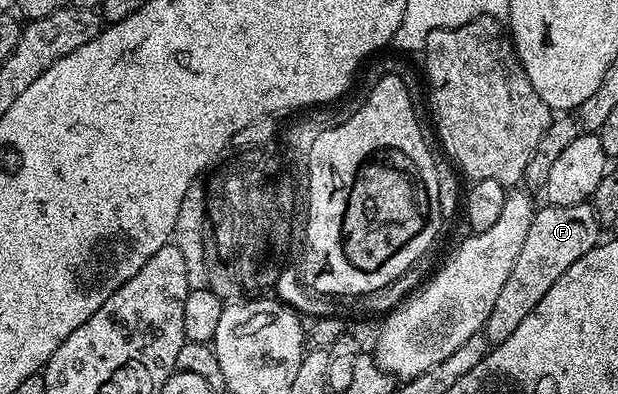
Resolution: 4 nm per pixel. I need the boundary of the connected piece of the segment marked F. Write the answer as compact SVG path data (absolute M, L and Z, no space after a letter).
M589 203L558 207L544 206L538 206L534 210L533 220L527 229L527 237L523 241L523 249L519 249L519 257L515 257L515 265L511 265L511 274L507 277L507 282L504 283L495 301L495 309L491 309L491 317L487 317L485 322L483 334L490 344L496 345L507 341L507 337L511 337L511 333L515 333L517 326L523 322L523 317L527 317L527 313L531 313L531 309L535 309L535 305L543 301L543 297L551 290L551 285L555 285L555 281L559 281L559 277L563 277L563 273L567 273L567 269L571 269L571 265L579 261L579 257L591 253L591 249L597 246L602 238L602 224L598 220L597 212Z

